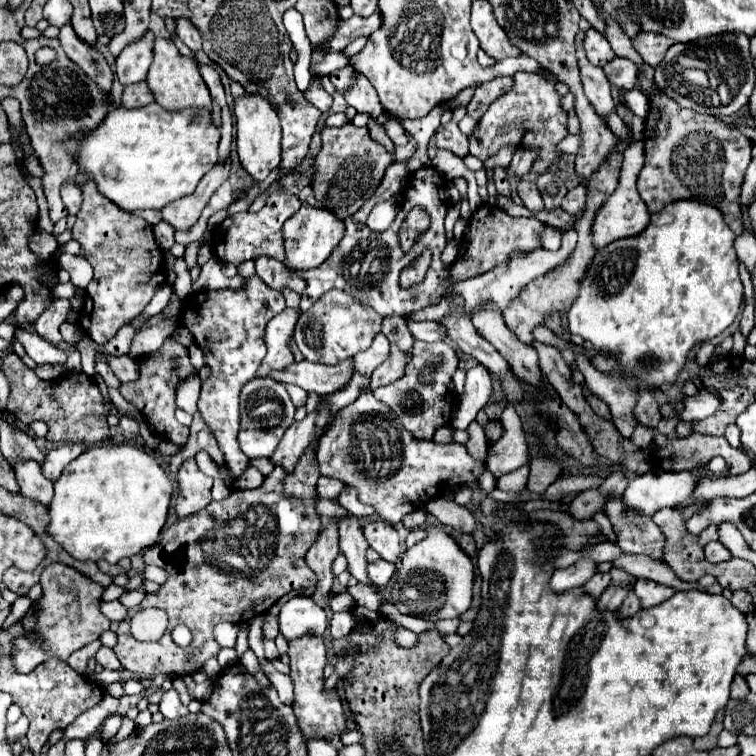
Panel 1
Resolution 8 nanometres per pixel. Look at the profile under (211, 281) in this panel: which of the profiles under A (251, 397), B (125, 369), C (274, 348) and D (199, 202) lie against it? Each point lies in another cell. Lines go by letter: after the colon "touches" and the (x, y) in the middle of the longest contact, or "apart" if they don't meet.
A: apart
B: apart
C: apart
D: apart

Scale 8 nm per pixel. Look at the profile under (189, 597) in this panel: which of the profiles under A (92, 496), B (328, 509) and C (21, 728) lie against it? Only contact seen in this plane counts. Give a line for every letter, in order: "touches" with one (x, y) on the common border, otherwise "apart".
A: touches (153, 544)
B: touches (314, 508)
C: apart

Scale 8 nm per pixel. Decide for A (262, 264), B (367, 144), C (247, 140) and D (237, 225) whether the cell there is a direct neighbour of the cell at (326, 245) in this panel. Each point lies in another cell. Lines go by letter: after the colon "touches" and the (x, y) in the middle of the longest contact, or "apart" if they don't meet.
A: touches (288, 268)
B: touches (332, 213)
C: apart
D: touches (282, 232)

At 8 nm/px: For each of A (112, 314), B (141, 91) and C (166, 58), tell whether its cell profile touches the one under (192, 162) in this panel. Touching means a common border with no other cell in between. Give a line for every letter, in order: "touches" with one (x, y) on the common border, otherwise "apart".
A: touches (105, 196)
B: touches (136, 107)
C: touches (181, 108)

